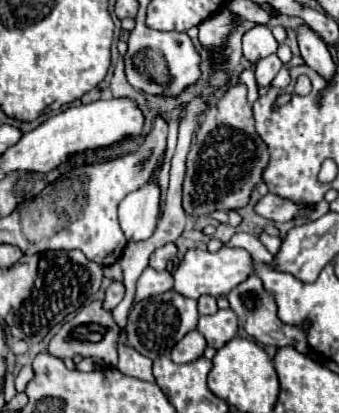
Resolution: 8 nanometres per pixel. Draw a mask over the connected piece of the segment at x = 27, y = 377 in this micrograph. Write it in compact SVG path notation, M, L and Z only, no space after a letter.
M24 366L24 368L20 370L20 374L16 376L16 390L18 390L18 392L24 392L24 390L26 390L26 384L32 380L32 376L34 376L32 368L30 368L30 366Z

